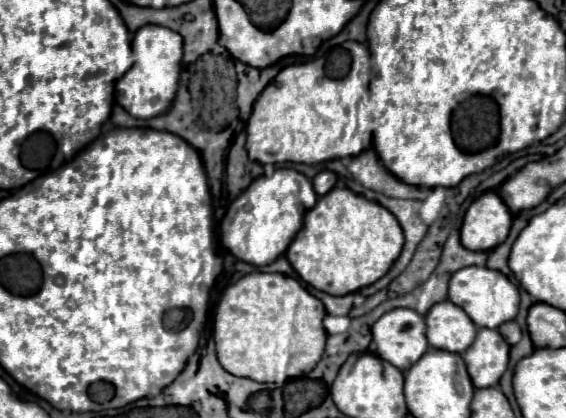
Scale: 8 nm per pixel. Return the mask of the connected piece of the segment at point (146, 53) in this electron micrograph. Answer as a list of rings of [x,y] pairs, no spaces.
[[[144,25],[134,33],[132,39],[134,65],[116,83],[116,101],[132,115],[140,119],[150,119],[164,113],[178,87],[180,61],[182,61],[182,39],[176,31],[160,25]]]

